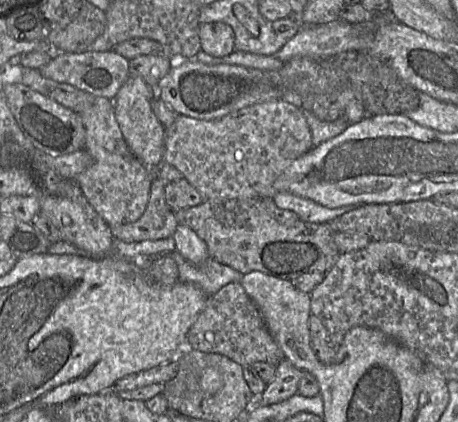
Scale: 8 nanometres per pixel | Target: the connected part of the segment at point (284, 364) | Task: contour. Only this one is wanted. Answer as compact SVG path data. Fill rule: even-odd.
M287 358L278 363L276 367L275 378L267 384L261 395L253 398L253 406L279 403L297 394L303 371L294 366Z

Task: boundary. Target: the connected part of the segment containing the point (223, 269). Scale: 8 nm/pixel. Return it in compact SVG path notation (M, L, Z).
M177 251L169 253L169 255L177 264L179 281L198 286L207 296L217 293L227 284L240 282L243 276L230 266L214 260L209 260L202 265L195 265L187 261Z

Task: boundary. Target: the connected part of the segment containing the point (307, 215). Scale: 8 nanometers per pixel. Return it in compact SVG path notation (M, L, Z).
M278 193L274 196L276 206L296 213L301 221L308 223L329 223L342 214L360 205L348 205L339 208L328 208L313 200L290 193Z

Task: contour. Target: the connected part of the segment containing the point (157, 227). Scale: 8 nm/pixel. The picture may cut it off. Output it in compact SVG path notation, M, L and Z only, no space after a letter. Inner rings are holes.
M156 178L152 180L143 215L132 223L110 225L115 239L140 242L172 237L179 223L175 211L166 202L164 187L164 181Z

